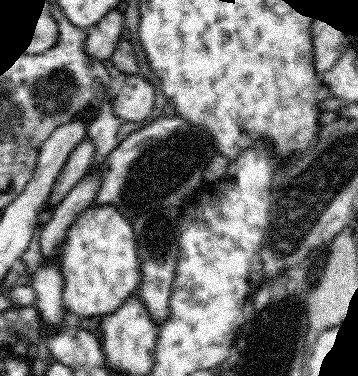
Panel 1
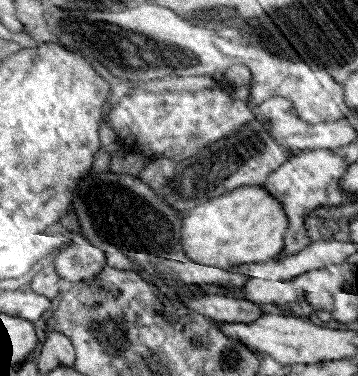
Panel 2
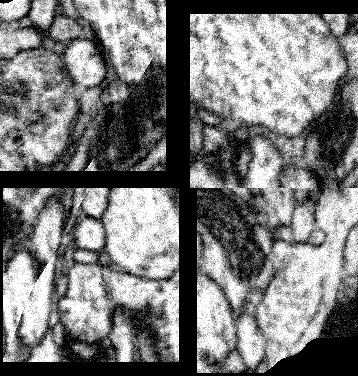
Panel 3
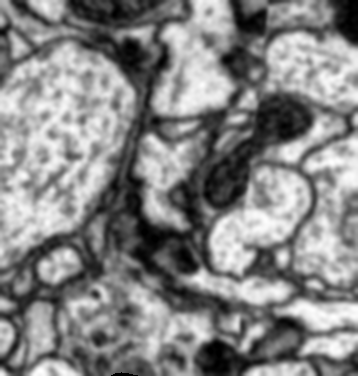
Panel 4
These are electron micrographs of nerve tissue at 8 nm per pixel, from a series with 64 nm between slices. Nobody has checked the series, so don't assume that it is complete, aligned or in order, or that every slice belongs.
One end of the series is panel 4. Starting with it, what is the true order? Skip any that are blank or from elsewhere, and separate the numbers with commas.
4, 3, 2, 1

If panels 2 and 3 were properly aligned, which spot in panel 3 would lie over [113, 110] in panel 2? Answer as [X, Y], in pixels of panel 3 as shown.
[270, 131]

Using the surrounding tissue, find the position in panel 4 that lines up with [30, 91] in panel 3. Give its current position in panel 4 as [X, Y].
[90, 319]

